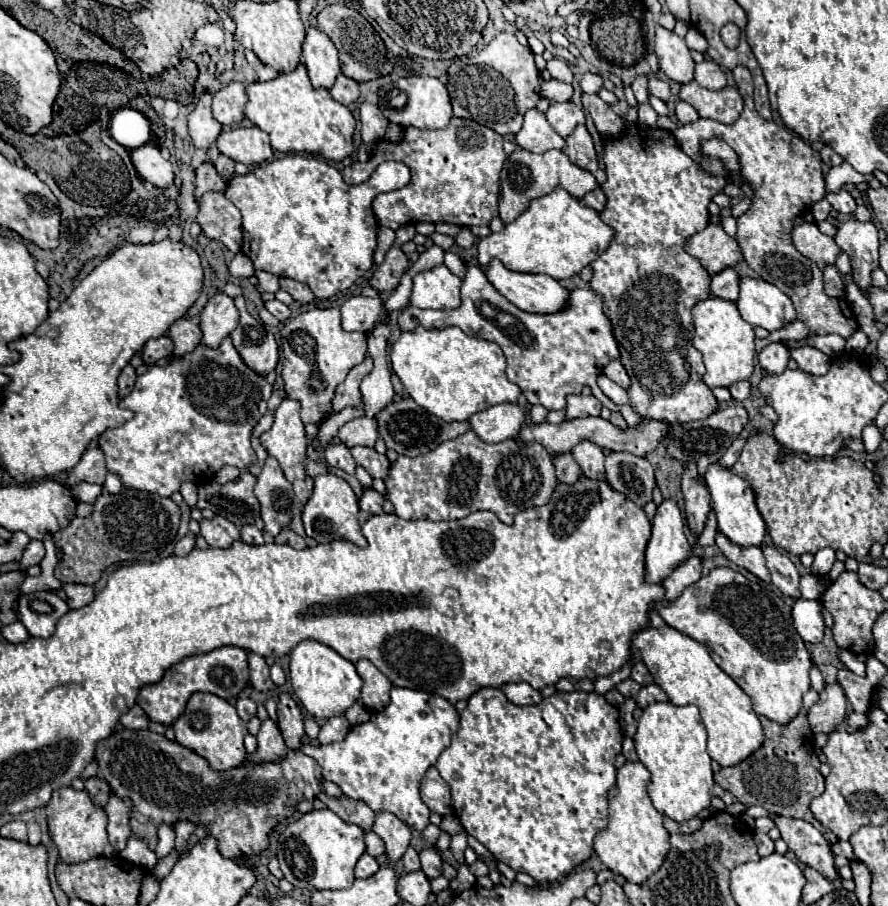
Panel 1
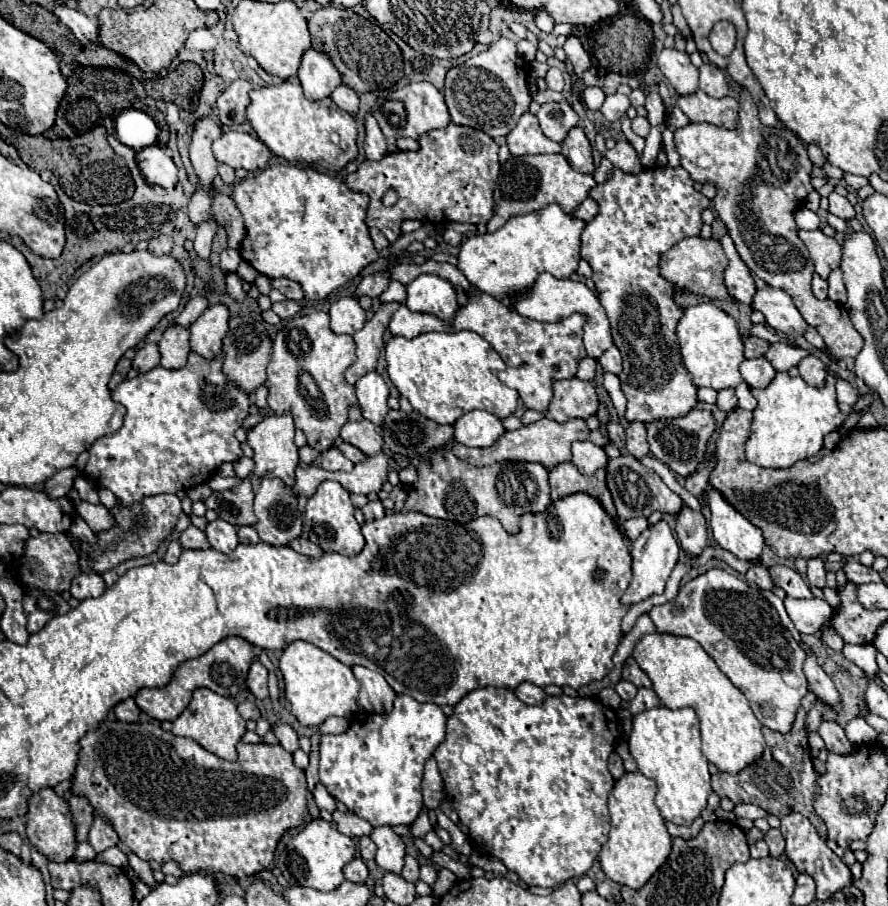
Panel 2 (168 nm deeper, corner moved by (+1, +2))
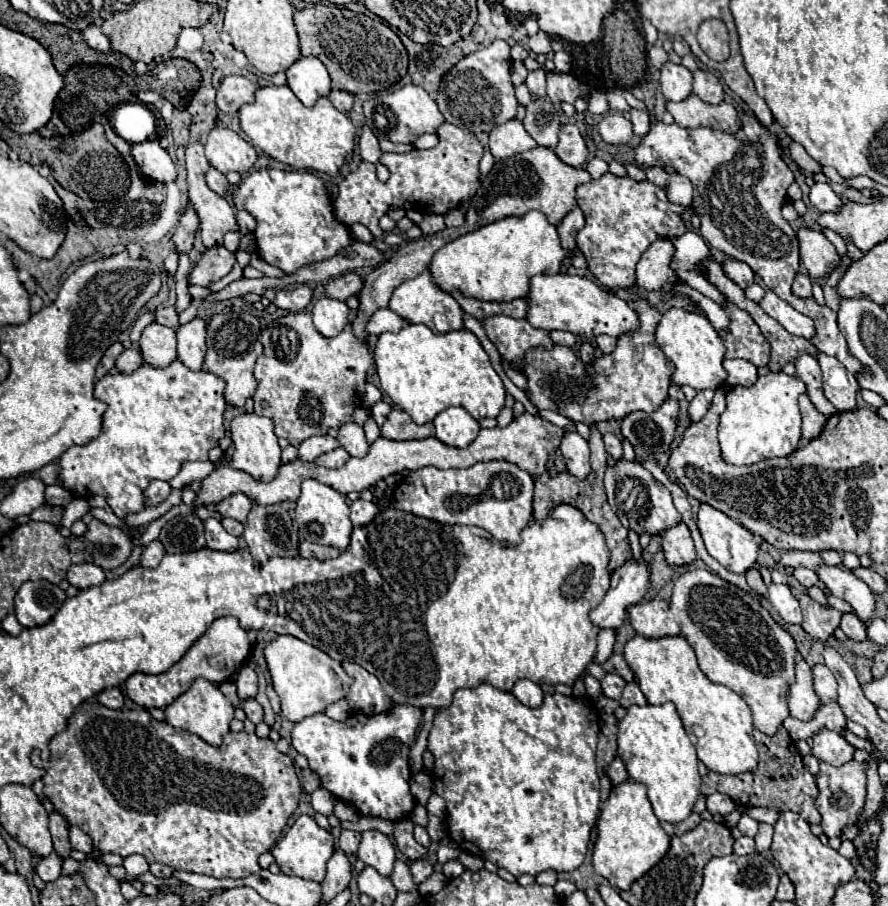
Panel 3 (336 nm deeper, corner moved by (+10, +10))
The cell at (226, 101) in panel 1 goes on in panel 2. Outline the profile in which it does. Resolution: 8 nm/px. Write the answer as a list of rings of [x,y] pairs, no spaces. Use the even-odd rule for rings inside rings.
[[[237,79],[223,91],[223,95],[217,99],[217,115],[223,125],[235,127],[245,121],[245,109],[251,103],[249,99],[251,89],[253,87],[249,81]]]

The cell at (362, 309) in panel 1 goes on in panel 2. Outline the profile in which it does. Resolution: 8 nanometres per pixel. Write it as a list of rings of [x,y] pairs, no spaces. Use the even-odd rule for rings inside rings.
[[[343,297],[331,305],[329,317],[331,317],[329,327],[333,333],[353,335],[365,323],[365,309],[359,305],[355,297]]]

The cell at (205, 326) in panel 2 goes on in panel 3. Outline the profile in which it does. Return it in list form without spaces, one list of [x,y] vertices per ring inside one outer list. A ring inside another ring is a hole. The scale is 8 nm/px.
[[[196,317],[186,325],[180,325],[178,331],[178,359],[192,371],[200,371],[206,355],[206,321]]]

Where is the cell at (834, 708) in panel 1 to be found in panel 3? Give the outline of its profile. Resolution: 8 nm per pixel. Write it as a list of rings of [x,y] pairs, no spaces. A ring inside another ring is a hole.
[[[820,729],[814,737],[812,737],[814,745],[812,745],[812,755],[820,761],[826,761],[830,765],[842,765],[846,761],[852,759],[854,755],[854,747],[836,731],[830,729]]]

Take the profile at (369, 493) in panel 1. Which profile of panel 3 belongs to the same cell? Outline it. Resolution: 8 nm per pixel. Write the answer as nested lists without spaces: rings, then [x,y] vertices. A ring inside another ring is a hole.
[[[356,499],[352,505],[350,505],[350,519],[352,519],[352,525],[366,525],[374,519],[374,515],[378,513],[378,507],[372,503],[372,501],[364,501],[364,499]]]

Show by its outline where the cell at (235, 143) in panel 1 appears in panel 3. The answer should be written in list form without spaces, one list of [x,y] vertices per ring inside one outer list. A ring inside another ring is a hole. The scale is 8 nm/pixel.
[[[224,127],[212,129],[204,147],[210,165],[216,167],[220,173],[238,171],[242,175],[248,169],[252,169],[258,159],[252,143]]]

